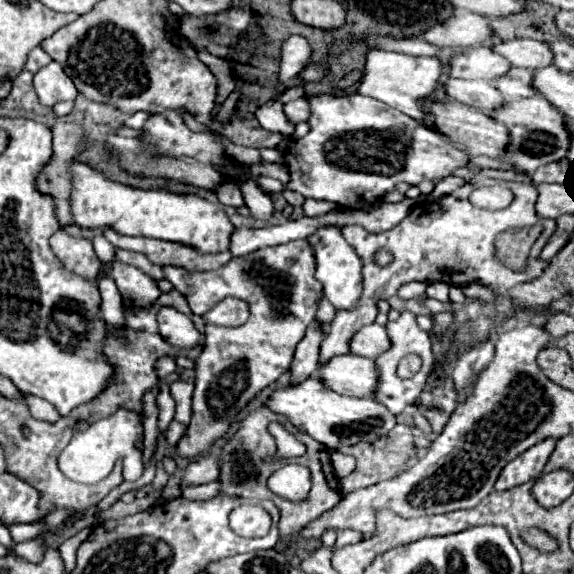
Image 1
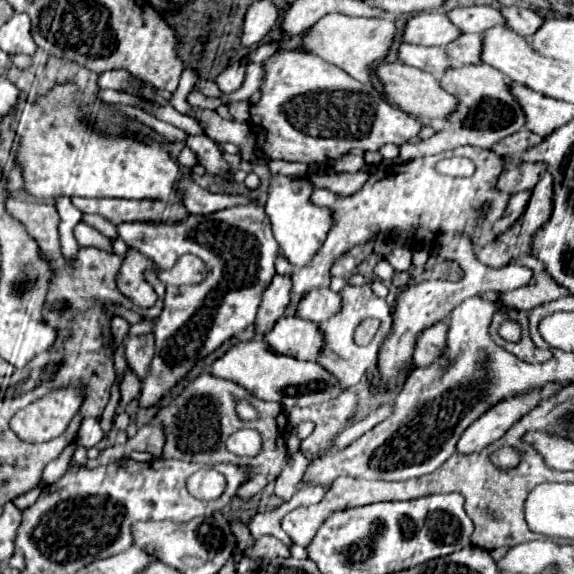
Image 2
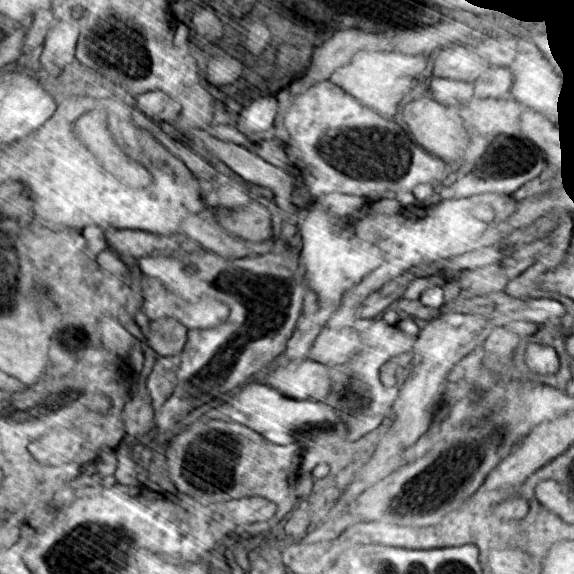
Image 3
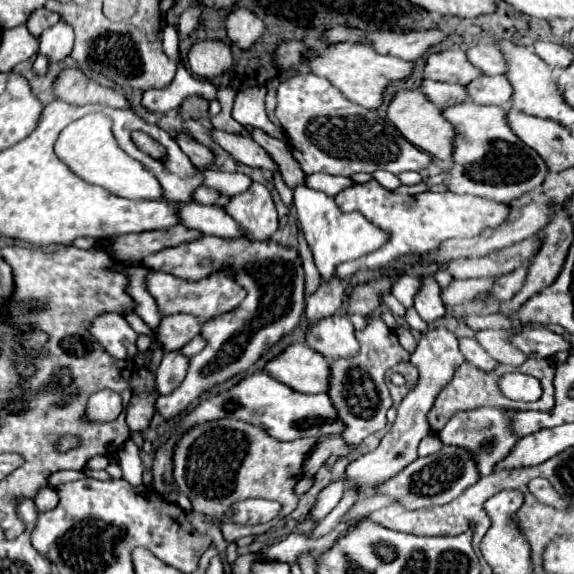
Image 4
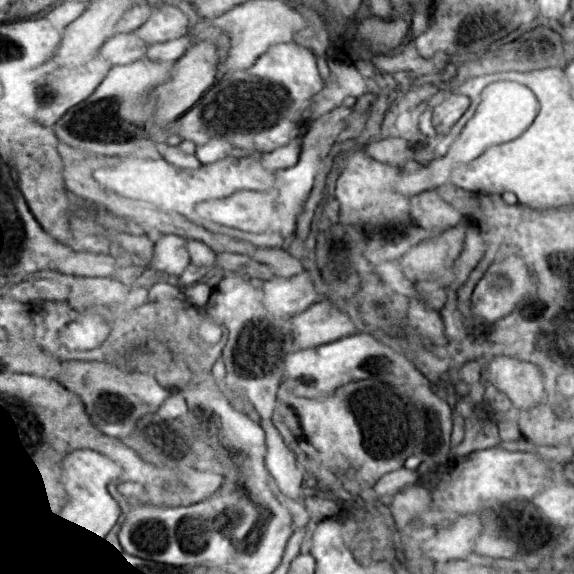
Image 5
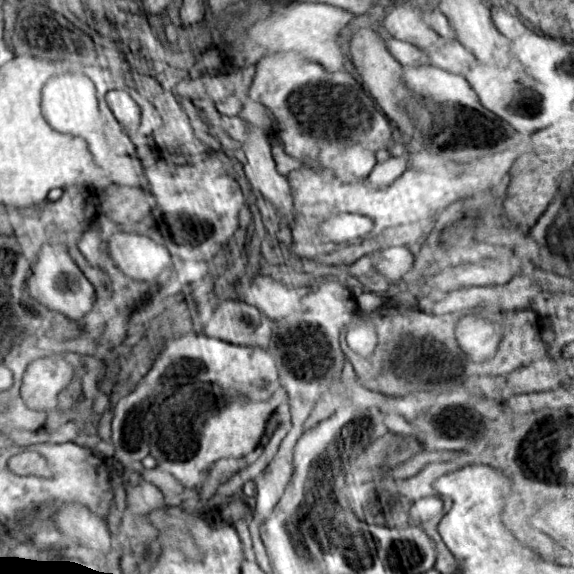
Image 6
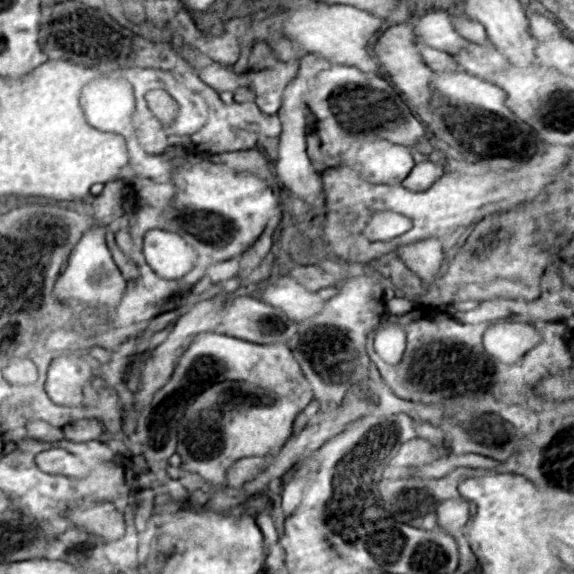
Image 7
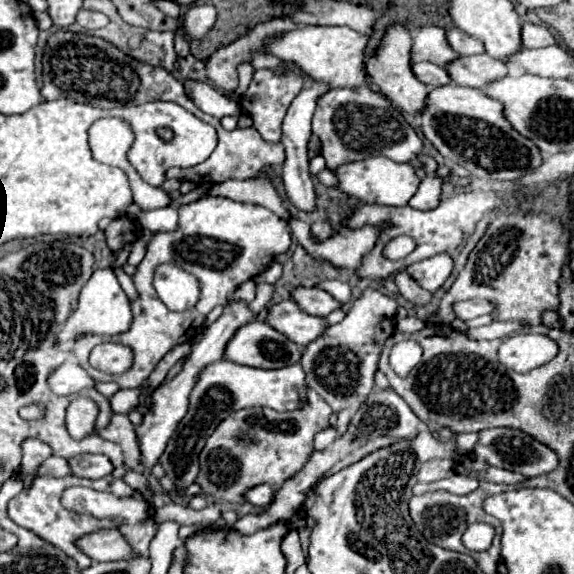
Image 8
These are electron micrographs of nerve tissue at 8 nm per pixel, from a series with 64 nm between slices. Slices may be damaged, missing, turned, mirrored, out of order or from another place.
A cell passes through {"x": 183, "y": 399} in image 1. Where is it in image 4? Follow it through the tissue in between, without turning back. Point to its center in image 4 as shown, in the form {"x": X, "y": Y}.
{"x": 173, "y": 369}

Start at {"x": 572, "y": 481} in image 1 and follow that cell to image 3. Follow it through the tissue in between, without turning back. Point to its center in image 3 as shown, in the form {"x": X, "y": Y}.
{"x": 518, "y": 508}

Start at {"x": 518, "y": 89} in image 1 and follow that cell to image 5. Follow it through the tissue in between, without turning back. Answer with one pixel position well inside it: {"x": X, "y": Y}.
{"x": 126, "y": 48}

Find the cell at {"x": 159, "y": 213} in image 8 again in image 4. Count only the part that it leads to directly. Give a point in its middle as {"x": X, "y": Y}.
{"x": 276, "y": 280}

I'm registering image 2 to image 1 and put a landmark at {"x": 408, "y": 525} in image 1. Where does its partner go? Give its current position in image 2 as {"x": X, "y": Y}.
{"x": 362, "y": 491}

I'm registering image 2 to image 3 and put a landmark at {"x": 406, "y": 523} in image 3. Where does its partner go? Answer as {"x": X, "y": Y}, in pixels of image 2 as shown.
{"x": 392, "y": 475}

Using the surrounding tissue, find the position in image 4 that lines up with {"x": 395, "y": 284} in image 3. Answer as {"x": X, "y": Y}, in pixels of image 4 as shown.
{"x": 387, "y": 278}

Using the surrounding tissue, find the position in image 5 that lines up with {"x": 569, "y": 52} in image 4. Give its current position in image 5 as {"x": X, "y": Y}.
{"x": 43, "y": 15}

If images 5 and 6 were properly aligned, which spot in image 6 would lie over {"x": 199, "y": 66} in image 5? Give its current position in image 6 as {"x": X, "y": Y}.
{"x": 380, "y": 70}

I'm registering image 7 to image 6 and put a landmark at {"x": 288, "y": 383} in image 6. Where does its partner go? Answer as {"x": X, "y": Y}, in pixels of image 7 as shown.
{"x": 315, "y": 386}

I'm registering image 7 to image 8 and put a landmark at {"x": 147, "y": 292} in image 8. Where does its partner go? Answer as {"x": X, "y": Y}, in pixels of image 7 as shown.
{"x": 136, "y": 259}

